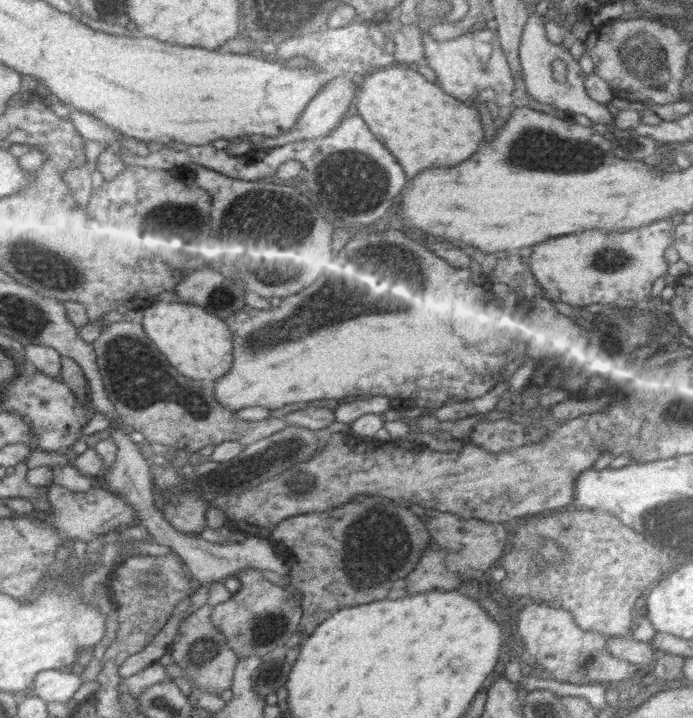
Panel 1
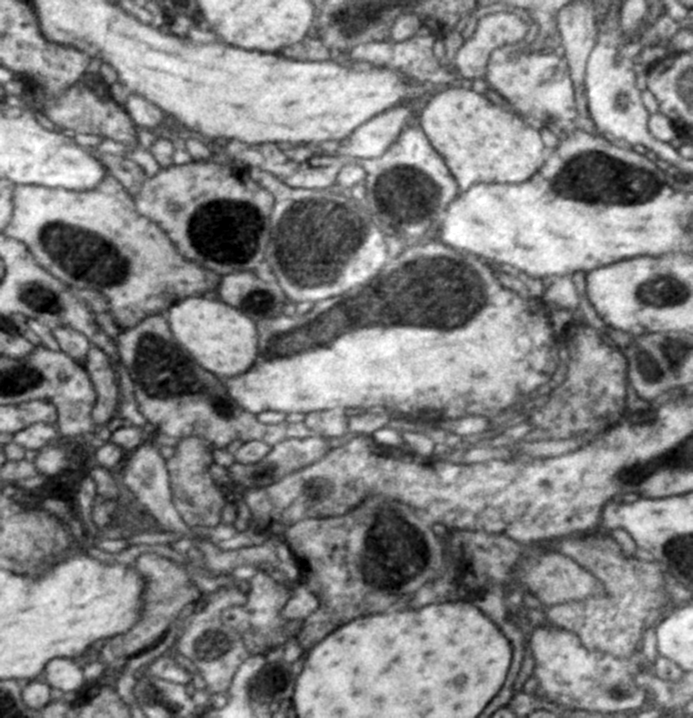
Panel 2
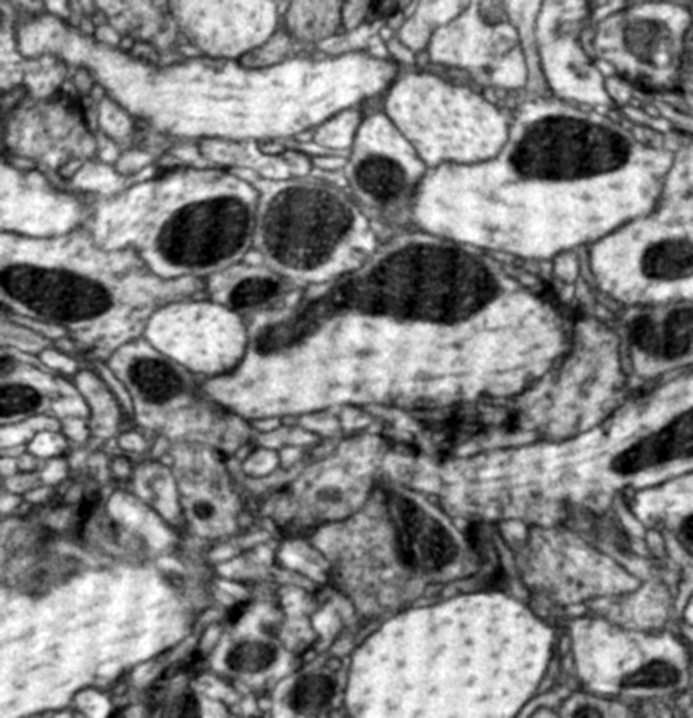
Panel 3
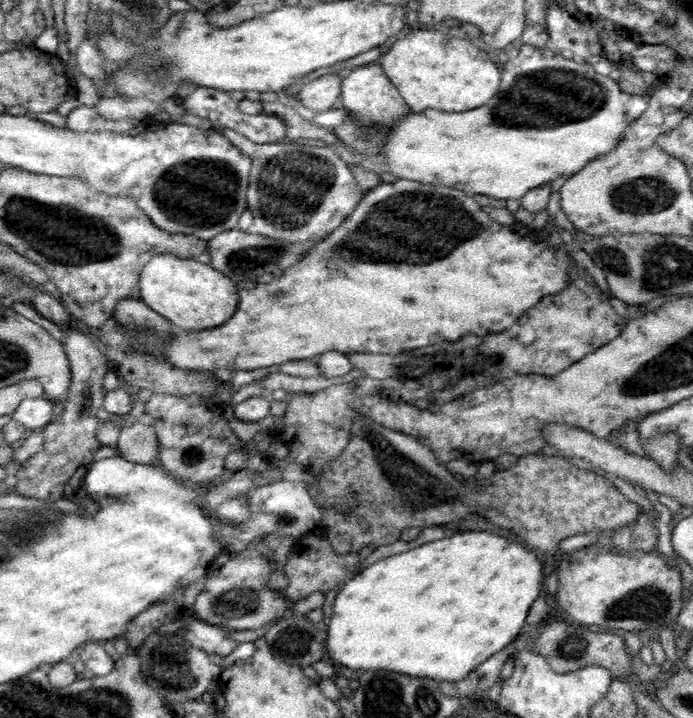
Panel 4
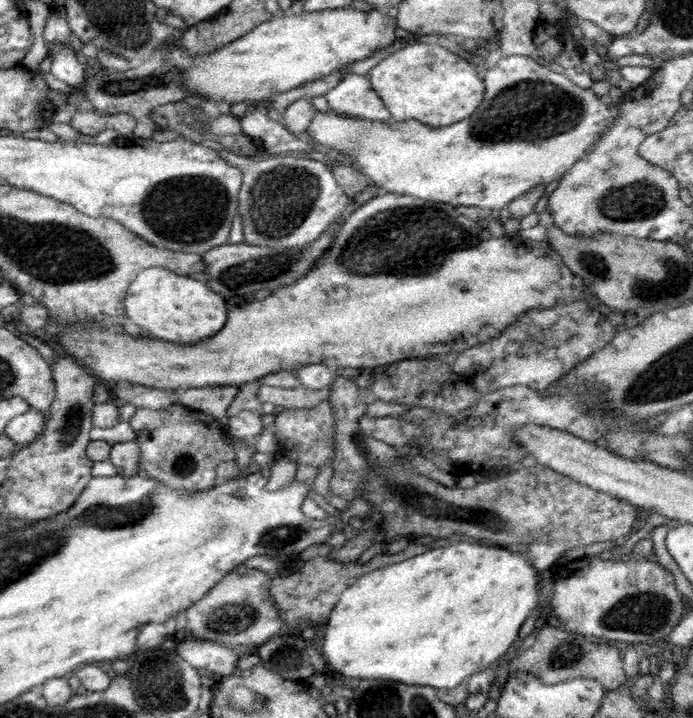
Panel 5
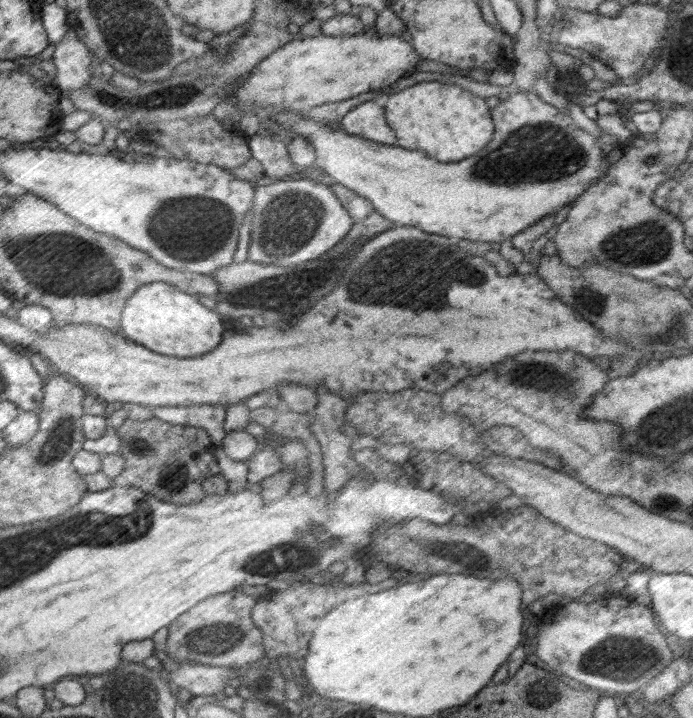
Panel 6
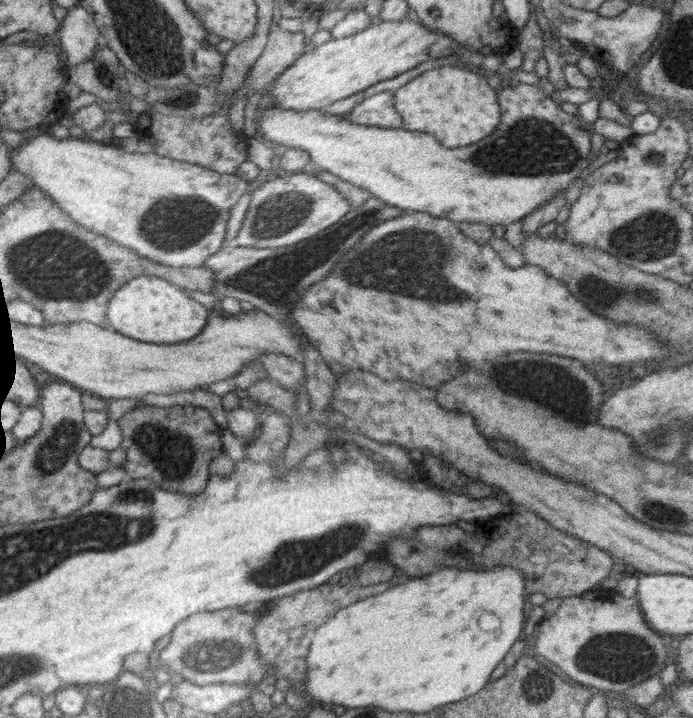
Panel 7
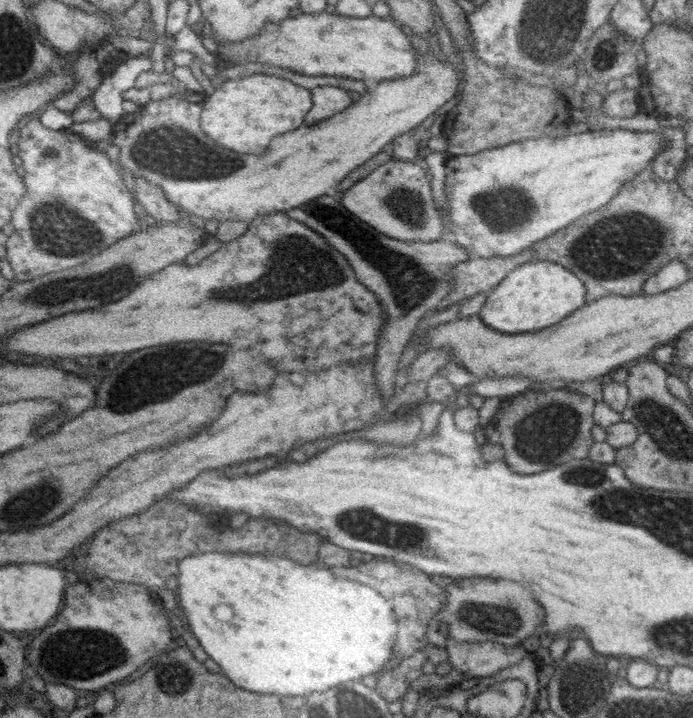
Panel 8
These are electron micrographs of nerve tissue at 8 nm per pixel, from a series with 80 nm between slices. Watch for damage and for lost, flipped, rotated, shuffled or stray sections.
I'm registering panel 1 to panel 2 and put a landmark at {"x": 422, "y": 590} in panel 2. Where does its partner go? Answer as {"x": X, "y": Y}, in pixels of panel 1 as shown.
{"x": 411, "y": 576}

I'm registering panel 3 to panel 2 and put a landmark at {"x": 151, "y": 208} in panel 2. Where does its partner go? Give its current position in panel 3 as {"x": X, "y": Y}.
{"x": 117, "y": 237}

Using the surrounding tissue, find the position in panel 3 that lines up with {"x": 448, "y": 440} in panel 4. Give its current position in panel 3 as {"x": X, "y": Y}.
{"x": 460, "y": 497}

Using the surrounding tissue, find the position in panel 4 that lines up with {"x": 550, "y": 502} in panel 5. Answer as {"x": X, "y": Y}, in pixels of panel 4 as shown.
{"x": 560, "y": 490}

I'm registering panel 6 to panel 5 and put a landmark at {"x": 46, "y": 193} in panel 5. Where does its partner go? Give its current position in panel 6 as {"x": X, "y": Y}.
{"x": 50, "y": 204}

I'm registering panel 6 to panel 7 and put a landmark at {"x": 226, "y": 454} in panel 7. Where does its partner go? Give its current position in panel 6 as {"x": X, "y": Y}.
{"x": 223, "y": 467}

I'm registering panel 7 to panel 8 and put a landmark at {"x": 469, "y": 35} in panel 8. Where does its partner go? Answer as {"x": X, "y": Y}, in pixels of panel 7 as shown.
{"x": 233, "y": 69}

